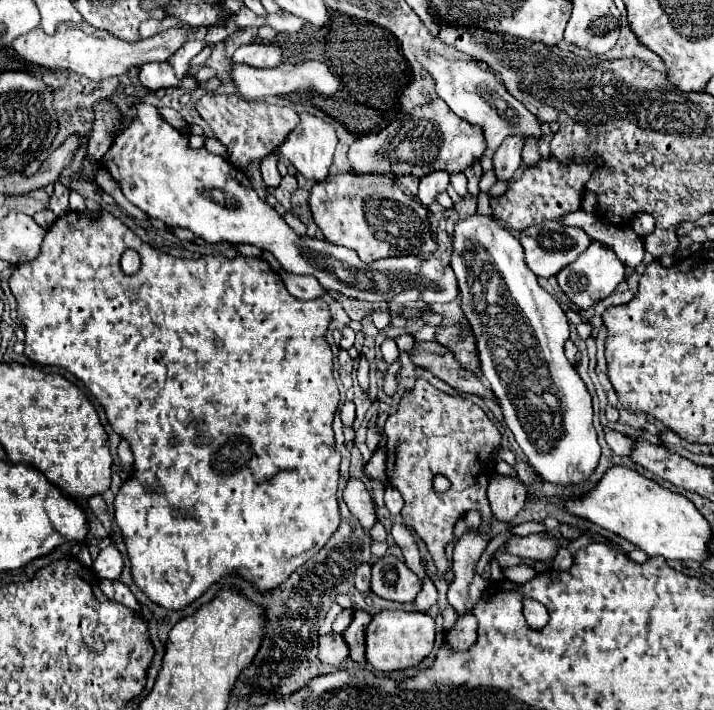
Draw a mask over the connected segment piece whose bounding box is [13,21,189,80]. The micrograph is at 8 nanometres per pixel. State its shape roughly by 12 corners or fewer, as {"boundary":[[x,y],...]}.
{"boundary":[[86,22],[35,28],[13,50],[91,80],[163,62],[189,36],[171,28],[125,42]]}

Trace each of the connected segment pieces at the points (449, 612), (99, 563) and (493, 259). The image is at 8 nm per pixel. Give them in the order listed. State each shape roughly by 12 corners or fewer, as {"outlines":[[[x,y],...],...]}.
{"outlines":[[[451,606],[441,612],[443,628],[441,632],[447,630],[455,626],[457,612]],[[116,543],[103,548],[93,562],[99,578],[117,580],[123,558]],[[493,216],[451,268],[481,370],[541,478],[601,448],[569,322]]]}

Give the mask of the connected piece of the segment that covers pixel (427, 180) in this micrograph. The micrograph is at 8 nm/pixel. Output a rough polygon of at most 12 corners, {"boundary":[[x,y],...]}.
{"boundary":[[427,174],[421,178],[417,198],[435,202],[449,186],[449,174]]}

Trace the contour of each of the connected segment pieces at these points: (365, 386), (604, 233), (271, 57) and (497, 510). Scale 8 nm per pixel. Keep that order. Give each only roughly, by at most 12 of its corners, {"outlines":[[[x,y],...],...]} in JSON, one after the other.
{"outlines":[[[361,354],[357,379],[363,392],[369,392],[369,364]],[[585,210],[559,224],[581,226],[589,238],[611,246],[625,266],[645,256],[631,226],[615,226]],[[243,44],[237,62],[273,68],[281,64],[275,44]],[[495,472],[487,486],[491,510],[511,522],[525,504],[527,486]]]}

